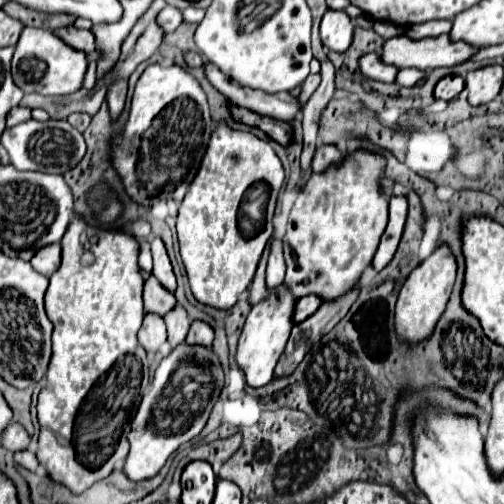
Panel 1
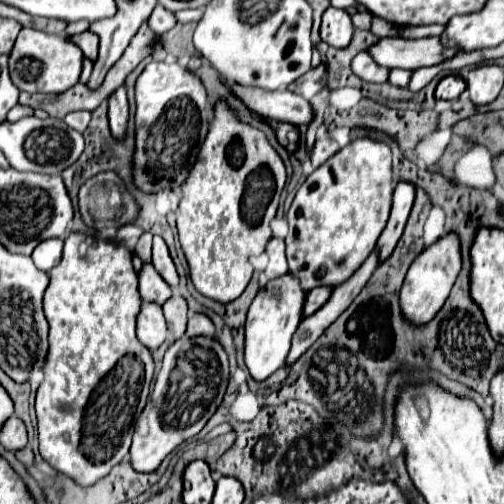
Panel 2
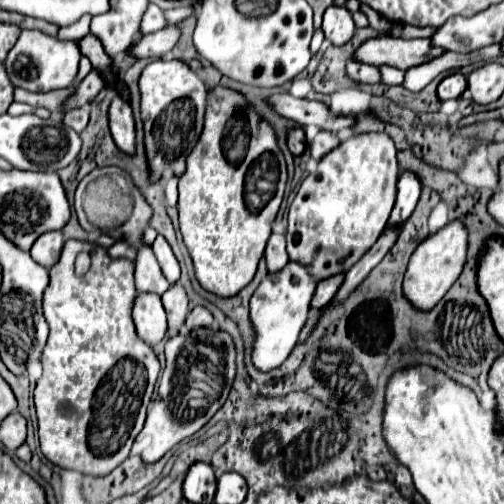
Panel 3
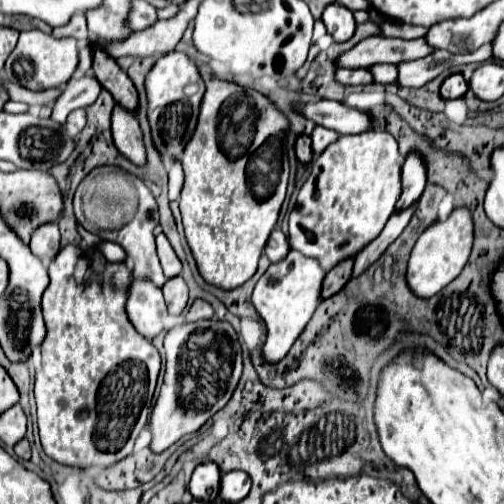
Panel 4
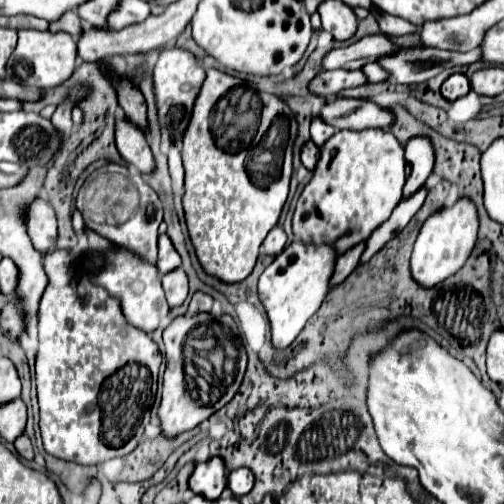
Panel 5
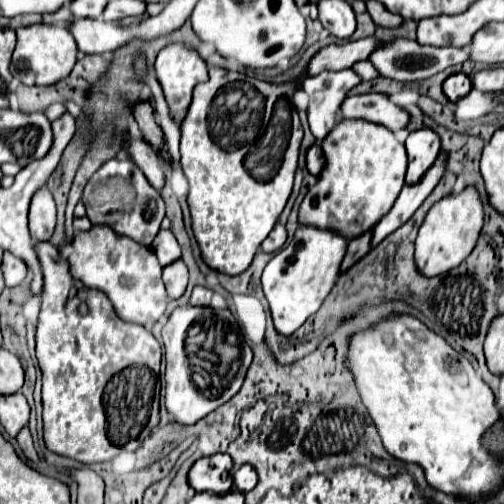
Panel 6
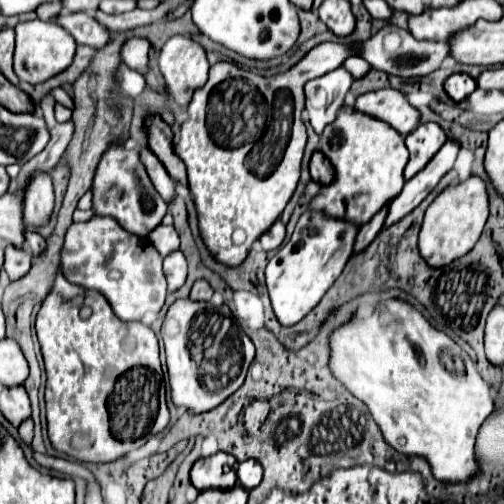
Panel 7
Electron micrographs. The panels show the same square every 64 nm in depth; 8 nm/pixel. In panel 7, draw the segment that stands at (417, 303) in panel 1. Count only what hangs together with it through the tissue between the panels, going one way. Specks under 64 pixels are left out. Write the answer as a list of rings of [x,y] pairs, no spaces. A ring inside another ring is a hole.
[[[470,176],[466,182],[446,188],[436,200],[428,206],[422,230],[418,236],[418,250],[420,256],[426,260],[430,268],[444,268],[452,260],[458,260],[466,252],[474,248],[478,242],[482,228],[488,218],[488,194],[486,184],[478,176]]]

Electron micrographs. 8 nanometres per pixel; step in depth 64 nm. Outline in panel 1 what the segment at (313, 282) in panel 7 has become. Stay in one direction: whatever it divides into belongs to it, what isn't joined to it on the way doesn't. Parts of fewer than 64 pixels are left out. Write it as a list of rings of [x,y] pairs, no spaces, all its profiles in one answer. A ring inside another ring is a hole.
[[[278,286],[278,288],[270,290],[270,294],[264,302],[252,306],[252,310],[246,318],[244,330],[240,334],[240,340],[238,340],[238,348],[236,348],[236,366],[244,372],[246,386],[260,388],[272,380],[274,366],[276,366],[278,358],[282,356],[290,330],[294,326],[292,324],[294,304],[296,304],[296,300],[290,294],[290,290],[284,286]]]

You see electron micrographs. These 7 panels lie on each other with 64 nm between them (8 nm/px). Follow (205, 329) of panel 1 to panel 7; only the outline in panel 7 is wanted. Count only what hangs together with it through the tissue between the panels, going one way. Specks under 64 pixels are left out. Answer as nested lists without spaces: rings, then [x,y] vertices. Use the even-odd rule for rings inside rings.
[[[196,280],[194,286],[192,286],[192,292],[190,292],[190,300],[202,300],[202,302],[208,302],[212,298],[212,288],[206,280]]]

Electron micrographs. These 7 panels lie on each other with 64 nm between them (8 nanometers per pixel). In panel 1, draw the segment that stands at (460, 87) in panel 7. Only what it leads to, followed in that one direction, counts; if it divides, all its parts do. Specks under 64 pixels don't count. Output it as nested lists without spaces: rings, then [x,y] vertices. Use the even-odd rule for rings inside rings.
[[[444,76],[434,88],[434,96],[448,102],[456,98],[462,92],[462,88],[464,88],[464,80],[460,76]]]

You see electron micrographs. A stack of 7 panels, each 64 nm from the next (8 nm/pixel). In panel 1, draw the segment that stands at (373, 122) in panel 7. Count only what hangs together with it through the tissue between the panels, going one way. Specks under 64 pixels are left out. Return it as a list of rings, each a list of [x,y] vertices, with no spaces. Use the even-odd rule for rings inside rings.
[[[358,150],[338,168],[310,176],[290,210],[282,238],[286,260],[284,282],[292,288],[292,296],[316,294],[322,302],[332,302],[360,284],[360,276],[372,264],[388,222],[388,202],[380,194],[384,166],[386,160],[380,154]]]

